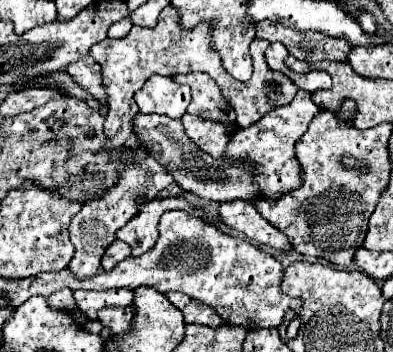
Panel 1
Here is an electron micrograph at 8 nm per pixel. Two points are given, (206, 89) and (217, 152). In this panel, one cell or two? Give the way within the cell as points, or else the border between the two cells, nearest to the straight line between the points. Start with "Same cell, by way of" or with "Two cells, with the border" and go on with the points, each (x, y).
Two cells, with the border (187, 114), (195, 115), (197, 116), (197, 118), (209, 119), (212, 121), (224, 123), (224, 125), (230, 131), (233, 132)

